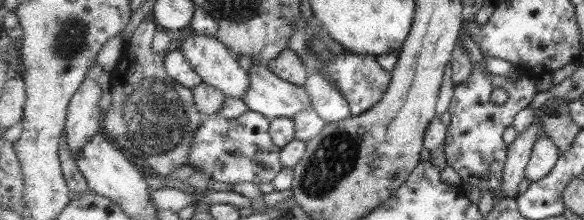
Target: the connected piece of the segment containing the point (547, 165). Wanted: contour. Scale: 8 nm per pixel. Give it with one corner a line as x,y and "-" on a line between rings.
542,130
540,140
534,144
534,152
526,171
526,178
538,181
548,176
560,159
560,148
554,144
552,138

